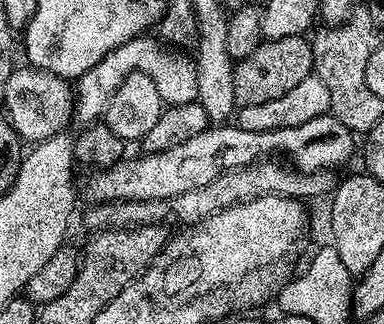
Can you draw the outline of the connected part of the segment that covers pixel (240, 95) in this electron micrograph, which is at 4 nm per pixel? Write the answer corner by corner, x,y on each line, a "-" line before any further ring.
302,35
269,39
254,49
249,57
235,63
233,73
233,95
239,107
262,105
265,101
274,101
277,97
289,93
305,77
313,74
315,62
310,42

